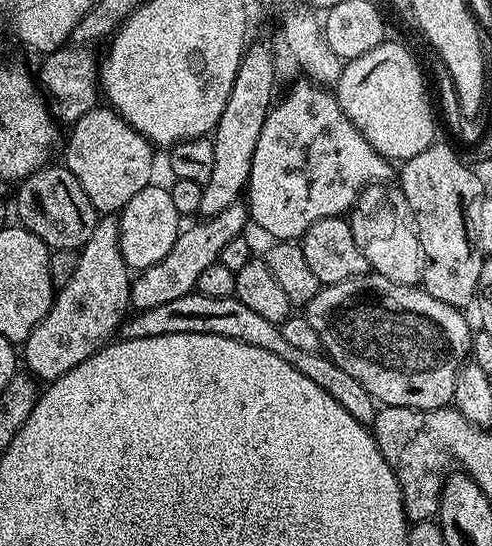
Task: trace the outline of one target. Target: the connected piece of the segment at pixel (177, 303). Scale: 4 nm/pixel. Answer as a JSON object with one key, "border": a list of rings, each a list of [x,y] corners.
{"border":[[[191,293],[187,296],[179,296],[179,300],[171,300],[168,304],[159,304],[159,308],[147,308],[138,310],[132,316],[126,317],[121,323],[119,331],[122,339],[126,338],[150,338],[151,336],[171,336],[172,334],[214,334],[215,336],[227,336],[231,340],[239,340],[243,344],[251,344],[251,348],[263,348],[263,352],[275,352],[287,364],[291,364],[299,372],[303,372],[327,396],[339,400],[355,420],[359,420],[365,426],[372,427],[379,406],[374,402],[372,396],[355,380],[355,376],[350,376],[348,372],[343,372],[339,364],[332,362],[328,354],[324,352],[303,352],[299,348],[294,348],[283,340],[283,332],[278,323],[266,320],[259,316],[252,308],[247,308],[234,296],[224,298],[223,296],[203,296],[199,293]]]}

